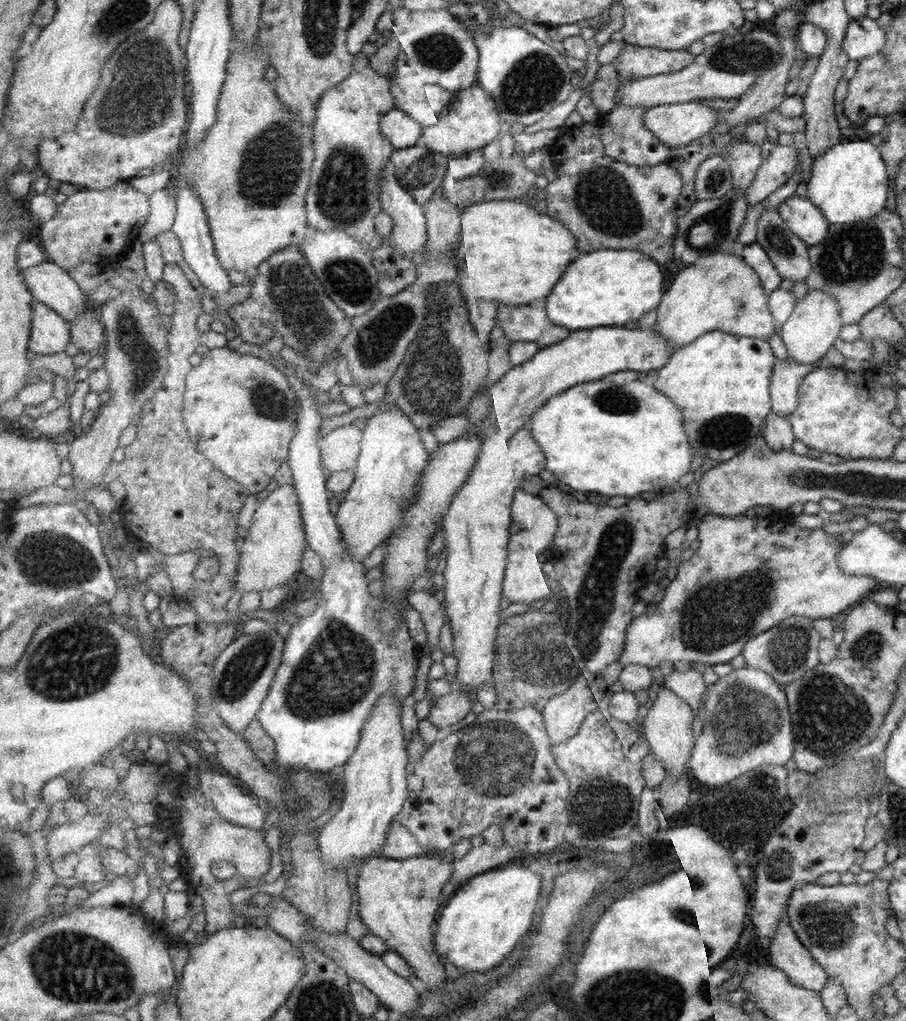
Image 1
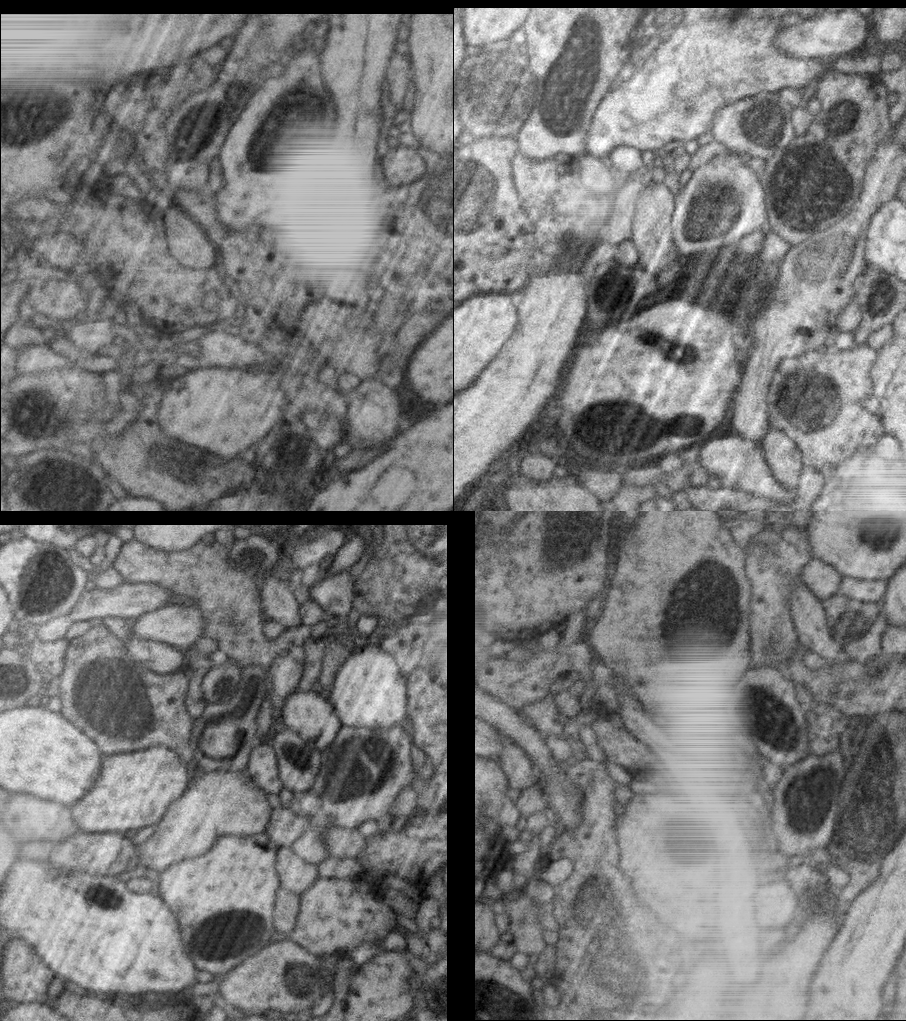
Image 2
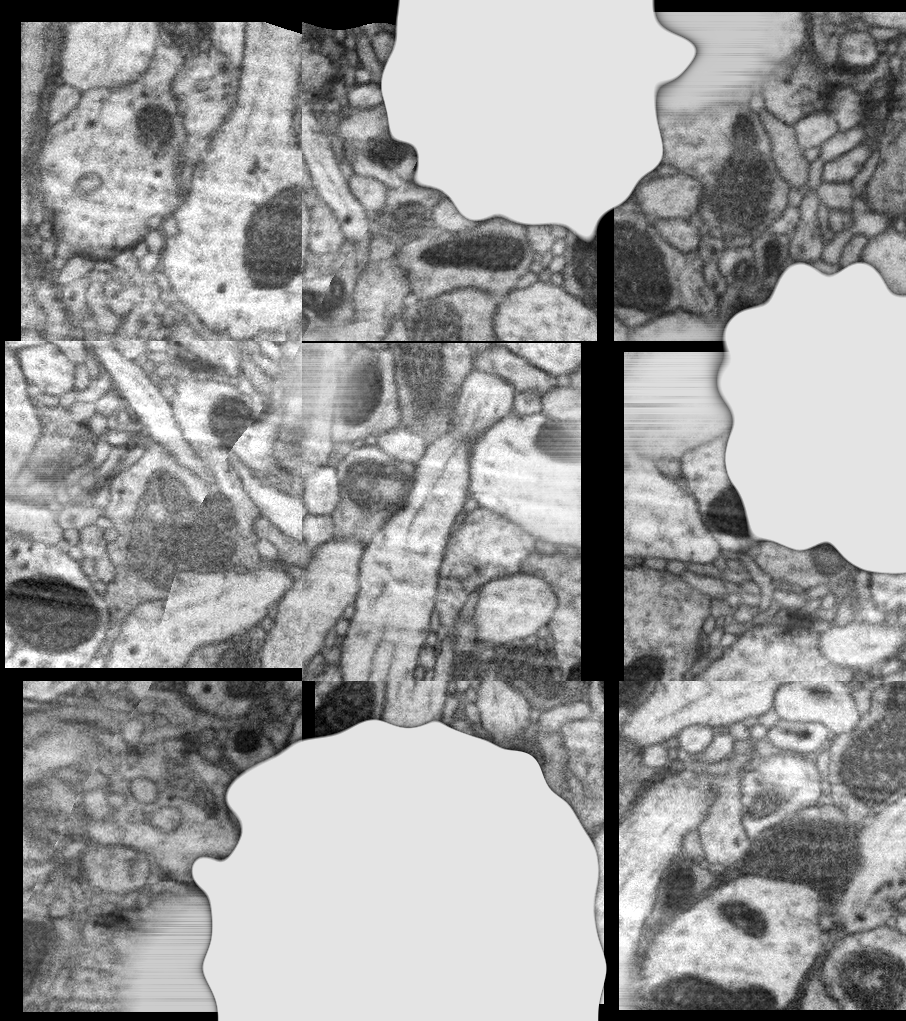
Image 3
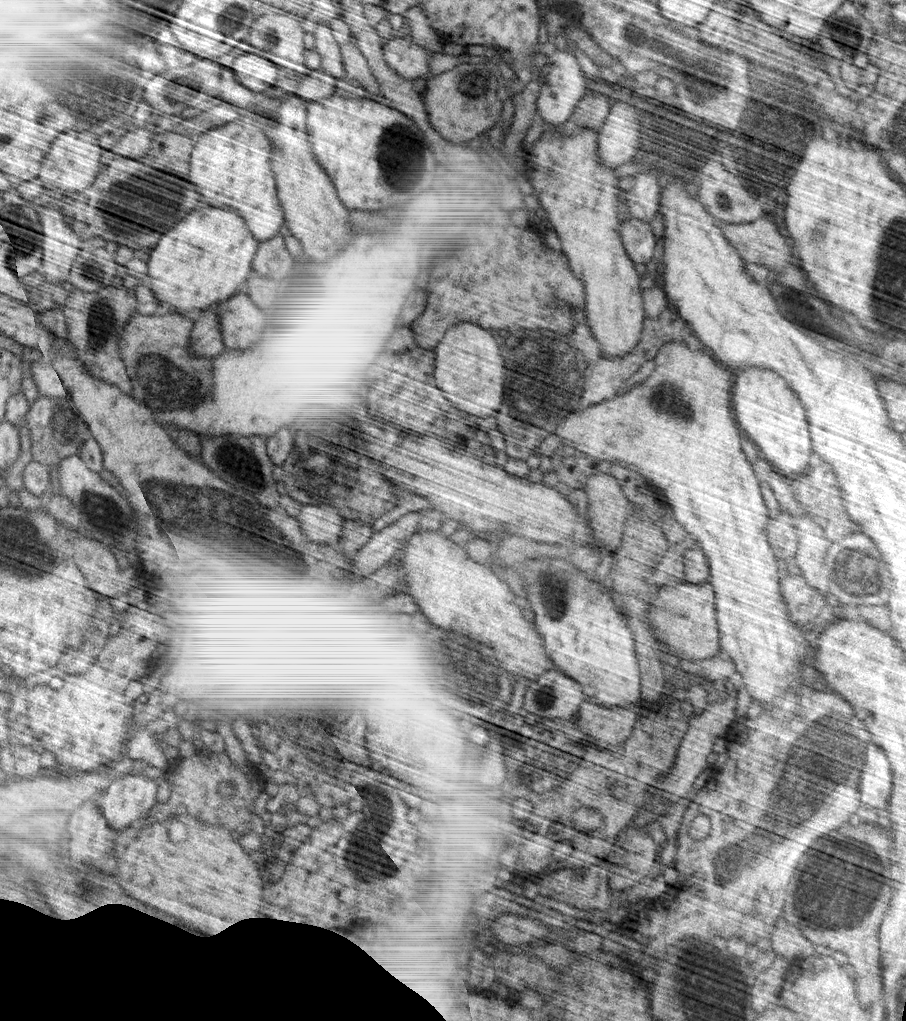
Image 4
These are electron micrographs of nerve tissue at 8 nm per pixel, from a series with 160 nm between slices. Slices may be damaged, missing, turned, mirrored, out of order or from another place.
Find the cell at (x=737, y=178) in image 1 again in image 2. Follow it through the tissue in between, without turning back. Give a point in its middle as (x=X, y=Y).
(x=229, y=600)

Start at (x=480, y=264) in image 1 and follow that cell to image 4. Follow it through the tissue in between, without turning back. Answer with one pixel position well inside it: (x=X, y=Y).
(x=204, y=259)

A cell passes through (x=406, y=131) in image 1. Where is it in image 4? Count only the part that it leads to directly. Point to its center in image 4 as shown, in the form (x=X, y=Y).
(x=6, y=449)

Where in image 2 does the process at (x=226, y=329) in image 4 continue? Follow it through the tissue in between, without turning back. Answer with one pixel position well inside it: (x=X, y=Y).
(x=847, y=997)

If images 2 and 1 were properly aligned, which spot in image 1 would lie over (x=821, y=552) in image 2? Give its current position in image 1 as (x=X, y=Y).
(x=392, y=101)

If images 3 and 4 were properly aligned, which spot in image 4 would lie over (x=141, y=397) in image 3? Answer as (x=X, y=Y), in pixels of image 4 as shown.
(x=183, y=714)

